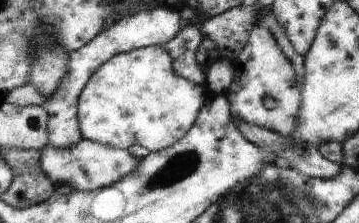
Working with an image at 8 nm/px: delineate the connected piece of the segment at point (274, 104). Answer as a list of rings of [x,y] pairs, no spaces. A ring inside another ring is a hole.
[[[257,24],[250,31],[247,45],[232,61],[235,65],[233,81],[223,94],[228,99],[233,119],[277,132],[286,138],[293,134],[298,124],[302,97],[295,70],[274,35]]]

